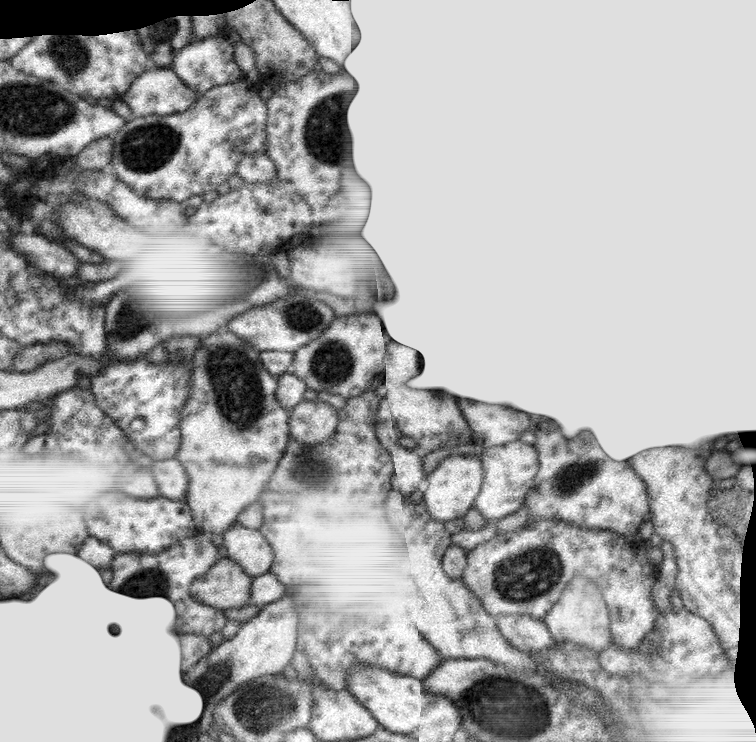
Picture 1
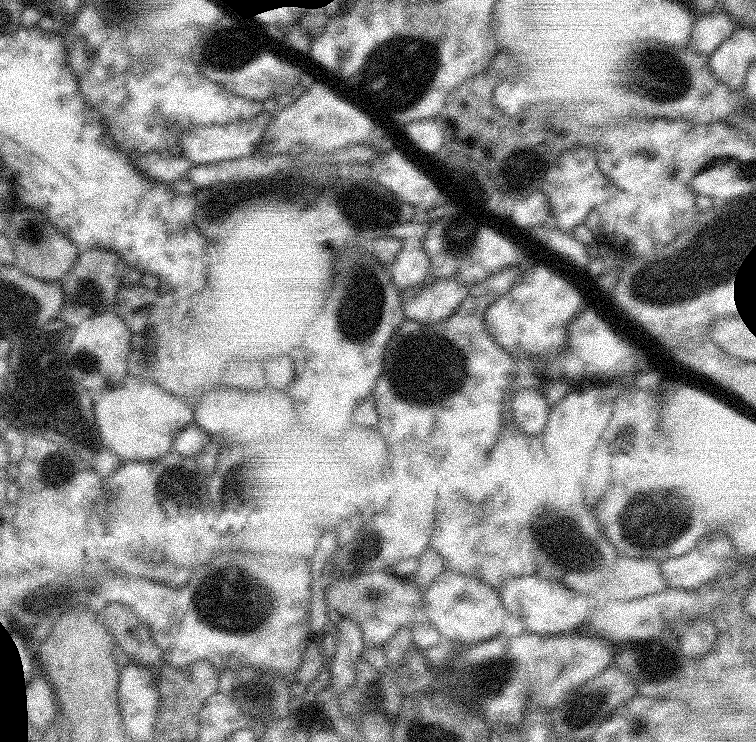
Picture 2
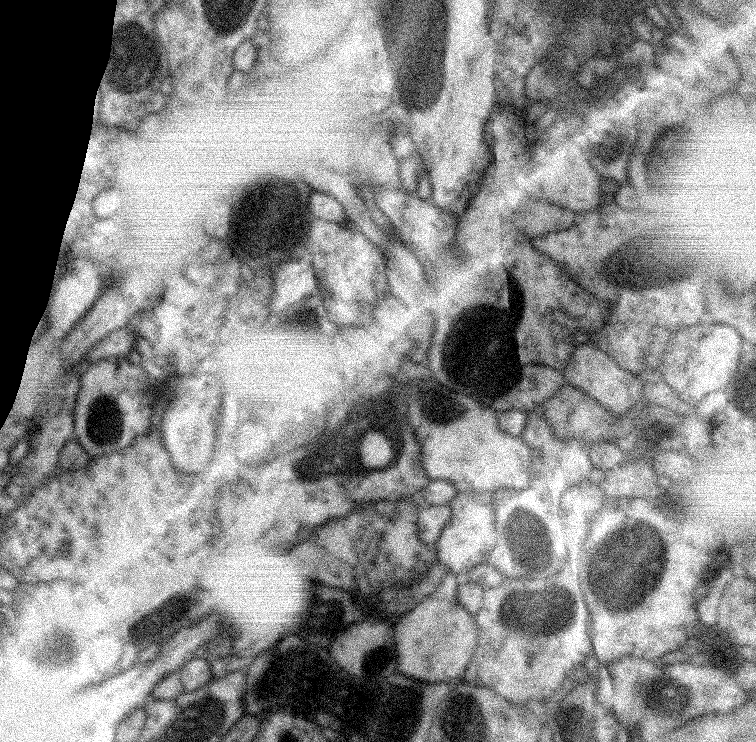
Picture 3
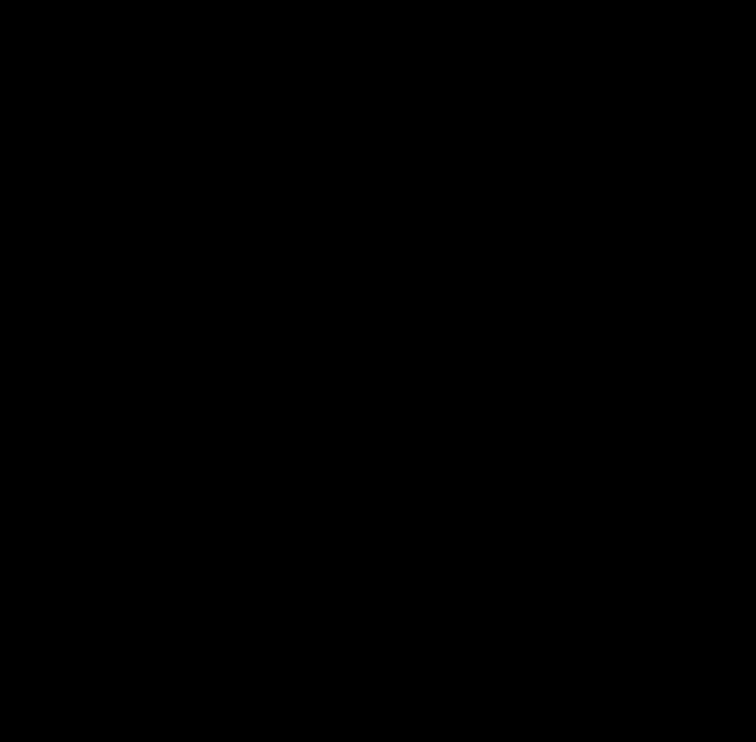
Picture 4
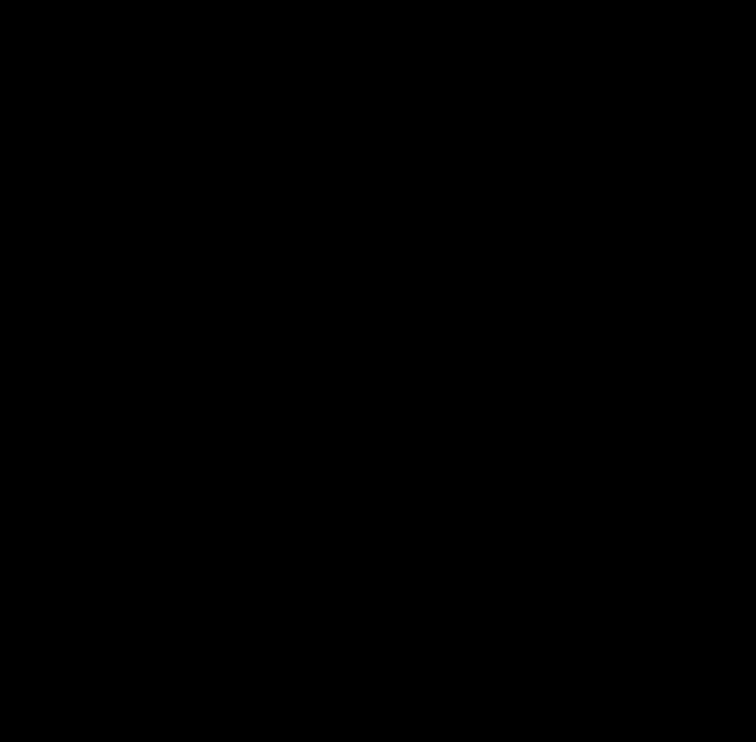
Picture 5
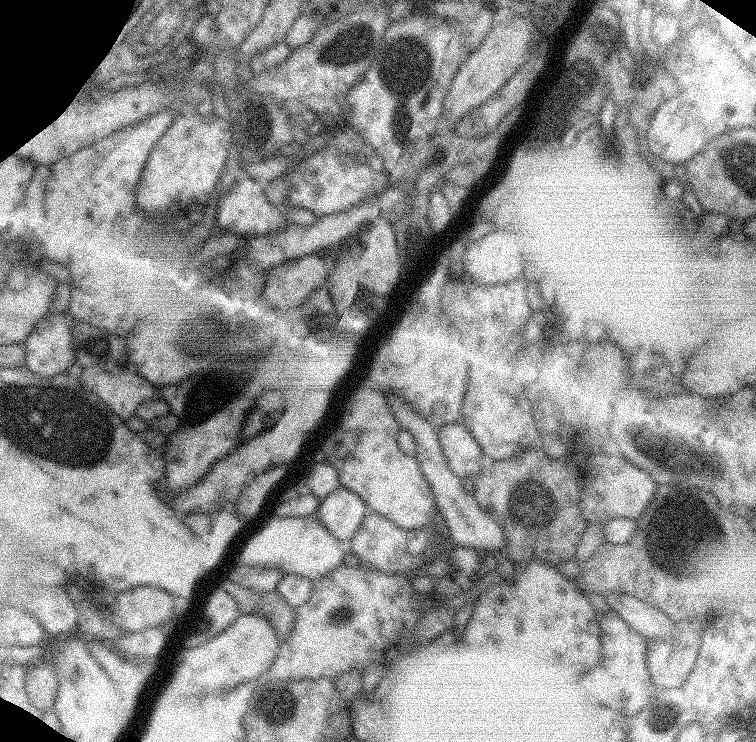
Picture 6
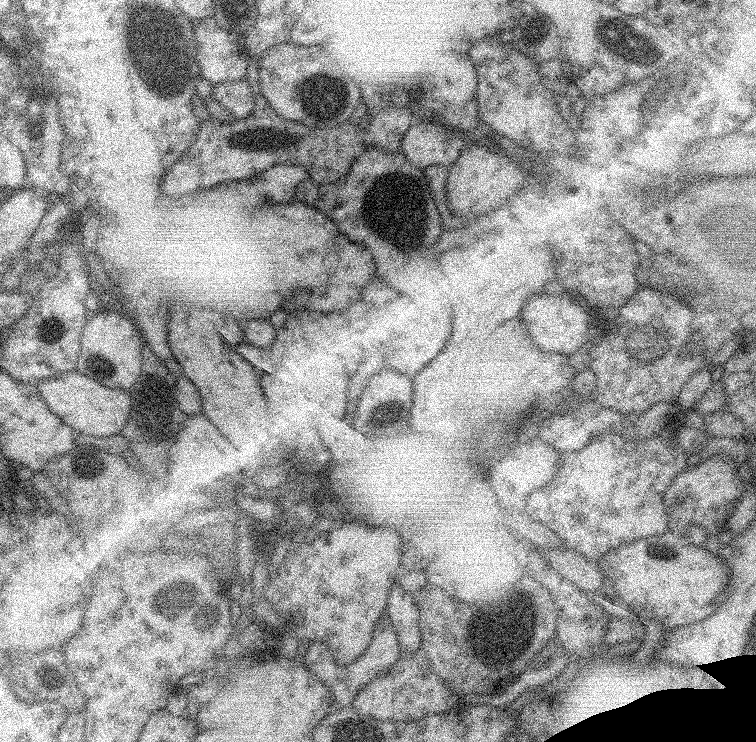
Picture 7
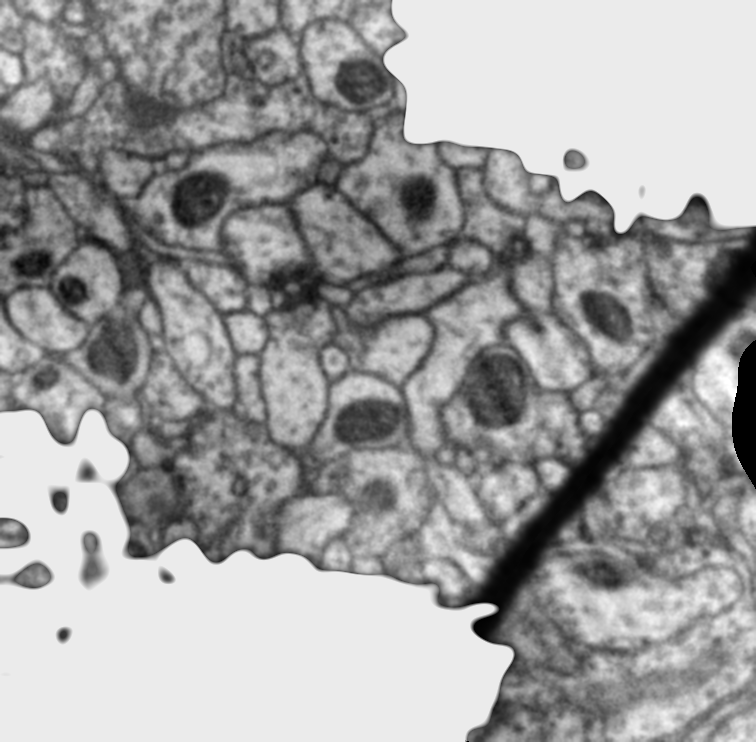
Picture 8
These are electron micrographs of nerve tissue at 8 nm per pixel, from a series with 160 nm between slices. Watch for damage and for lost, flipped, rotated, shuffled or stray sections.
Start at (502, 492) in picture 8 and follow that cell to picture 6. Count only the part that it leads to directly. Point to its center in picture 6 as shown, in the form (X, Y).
(738, 469)

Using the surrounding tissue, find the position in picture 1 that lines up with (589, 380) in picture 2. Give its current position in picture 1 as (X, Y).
(465, 438)

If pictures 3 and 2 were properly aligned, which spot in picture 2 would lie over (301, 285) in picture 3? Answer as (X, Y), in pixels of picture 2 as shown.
(418, 197)

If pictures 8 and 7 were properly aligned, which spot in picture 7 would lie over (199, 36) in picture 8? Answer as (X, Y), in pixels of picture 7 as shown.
(158, 77)

